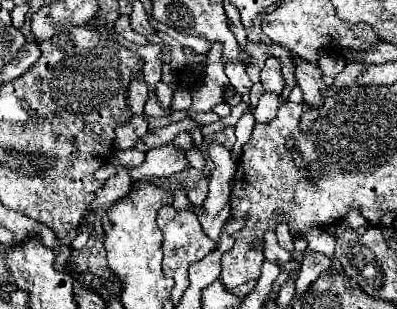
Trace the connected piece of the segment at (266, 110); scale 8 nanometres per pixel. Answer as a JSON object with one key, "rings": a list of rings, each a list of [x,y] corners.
{"rings":[[[264,91],[262,97],[260,97],[260,101],[258,101],[258,107],[254,109],[254,117],[256,117],[256,121],[260,121],[260,123],[268,123],[268,121],[272,121],[272,119],[276,117],[276,113],[278,113],[278,109],[280,109],[282,103],[284,103],[284,99],[282,99],[280,93]]]}

